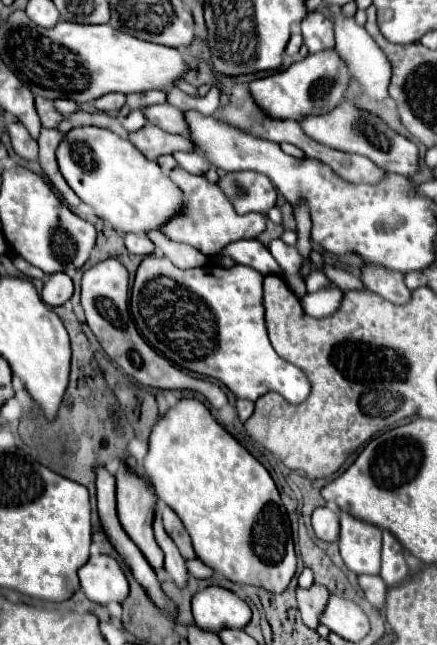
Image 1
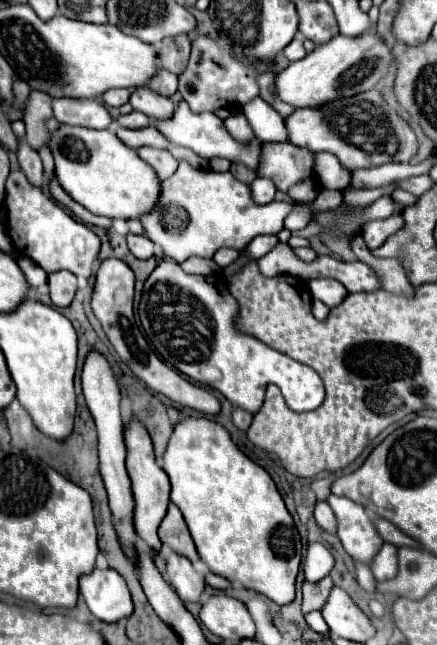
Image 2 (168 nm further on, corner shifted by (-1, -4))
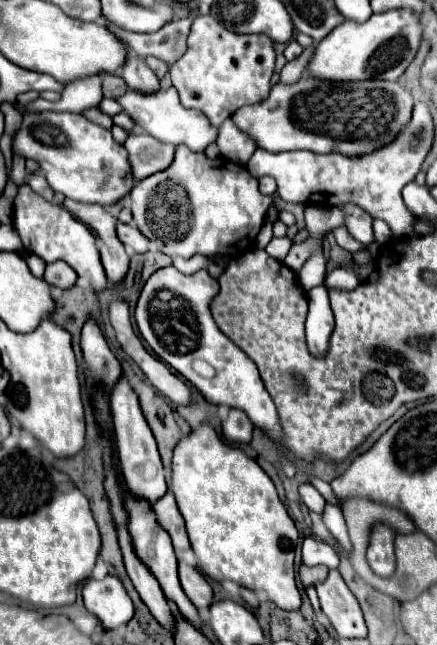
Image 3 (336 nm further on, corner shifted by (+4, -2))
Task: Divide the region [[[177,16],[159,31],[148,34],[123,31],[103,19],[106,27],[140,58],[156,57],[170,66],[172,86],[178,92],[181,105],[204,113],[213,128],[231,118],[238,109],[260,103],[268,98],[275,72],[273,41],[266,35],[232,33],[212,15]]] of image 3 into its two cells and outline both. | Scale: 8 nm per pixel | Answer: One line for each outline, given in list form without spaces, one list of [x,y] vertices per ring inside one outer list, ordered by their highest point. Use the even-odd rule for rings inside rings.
[[[194,14],[191,31],[187,40],[184,55],[170,66],[169,75],[172,86],[178,92],[181,105],[204,113],[213,128],[219,128],[223,121],[231,118],[238,109],[260,103],[268,98],[271,91],[271,80],[275,72],[275,52],[273,41],[266,35],[247,35],[232,33],[212,15]]]
[[[188,15],[189,17],[182,17],[182,19],[177,16],[159,31],[148,34],[123,31],[105,19],[102,22],[129,47],[129,52],[140,58],[160,58],[171,66],[184,55],[187,49],[187,40],[193,22],[193,15]]]

